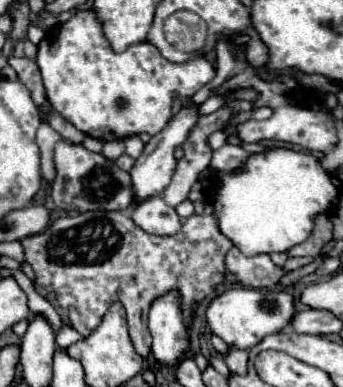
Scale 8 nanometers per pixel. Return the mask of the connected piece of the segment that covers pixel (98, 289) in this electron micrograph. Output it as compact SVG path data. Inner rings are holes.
M85 212L75 216L61 216L45 232L25 238L25 258L35 272L35 290L57 308L63 324L73 326L83 336L89 336L99 326L109 306L121 300L127 310L129 336L133 346L137 354L147 358L151 352L151 334L147 330L147 314L151 304L167 292L179 292L183 324L191 326L197 306L225 280L225 254L231 246L231 240L221 234L215 214L193 214L183 222L177 234L153 236L135 226L127 212Z

